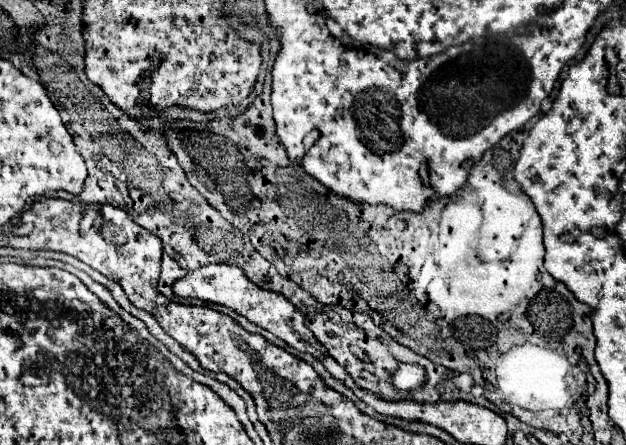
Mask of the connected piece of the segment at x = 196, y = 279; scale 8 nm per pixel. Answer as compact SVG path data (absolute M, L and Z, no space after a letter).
M200 266L200 268L196 268L194 272L190 272L188 276L184 276L182 280L178 280L174 284L174 294L182 296L182 298L198 298L198 300L204 300L204 302L222 304L222 306L228 306L228 308L236 310L238 314L246 316L254 324L258 324L264 330L282 338L288 346L314 354L330 370L332 376L336 376L338 380L344 382L342 374L346 370L340 368L340 364L336 364L336 360L332 360L332 356L328 356L328 350L324 346L320 346L320 342L316 340L312 330L306 326L304 314L300 310L296 310L296 306L292 302L288 302L288 298L284 298L282 294L268 292L268 290L262 290L256 284L252 284L238 266Z

